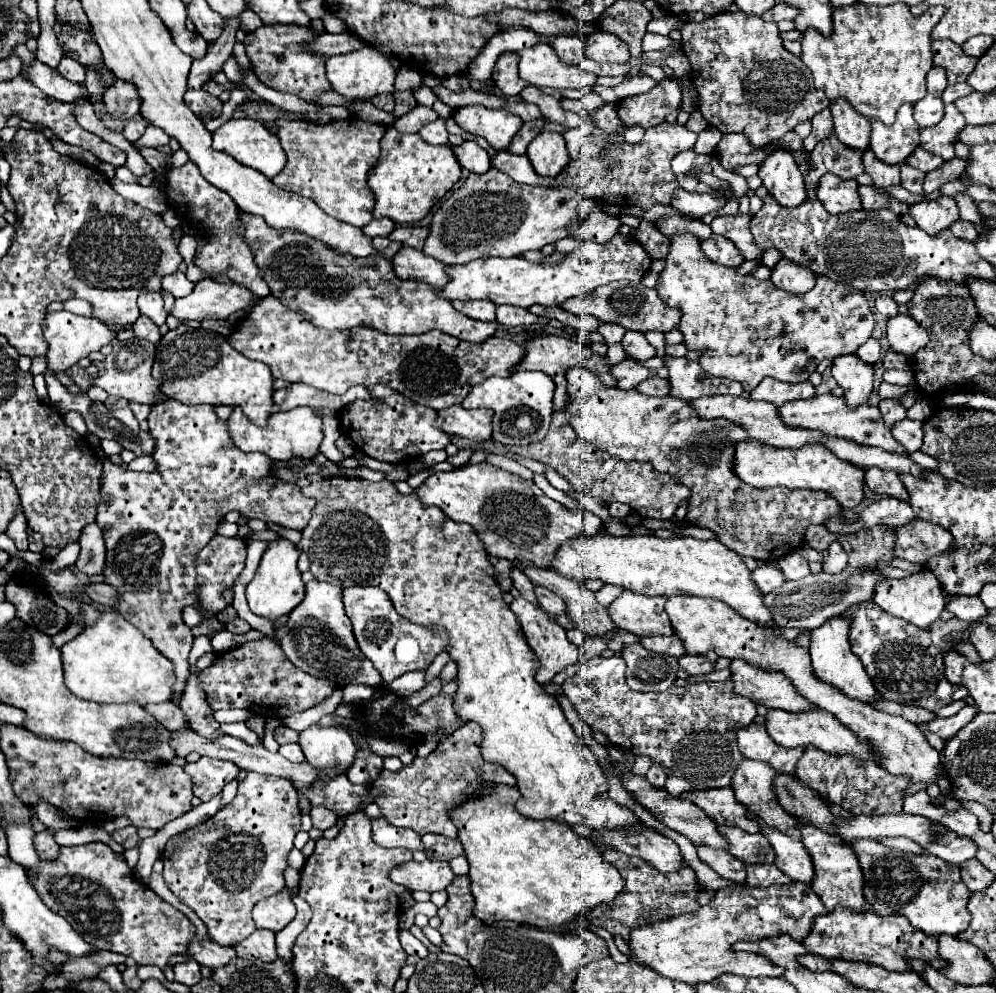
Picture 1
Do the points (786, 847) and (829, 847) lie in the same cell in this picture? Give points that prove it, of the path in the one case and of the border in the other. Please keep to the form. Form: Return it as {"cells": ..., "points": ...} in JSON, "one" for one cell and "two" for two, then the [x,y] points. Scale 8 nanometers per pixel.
{"cells":"two","points":[[799,837],[806,850],[810,853],[811,861],[816,871],[814,881],[811,883]]}

